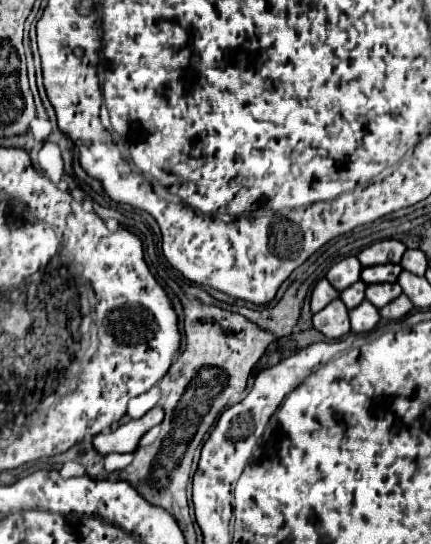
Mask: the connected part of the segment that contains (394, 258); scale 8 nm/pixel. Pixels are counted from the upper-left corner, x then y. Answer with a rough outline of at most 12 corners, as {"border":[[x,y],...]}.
{"border":[[385,239],[365,247],[357,259],[363,267],[399,263],[405,245]]}

